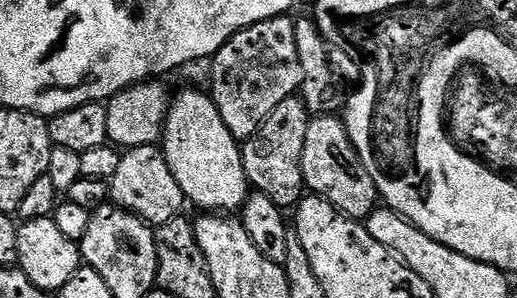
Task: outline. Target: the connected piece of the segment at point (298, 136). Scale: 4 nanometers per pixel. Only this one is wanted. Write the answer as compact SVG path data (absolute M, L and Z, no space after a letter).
M292 94L252 133L252 137L241 144L242 164L246 174L246 182L251 188L264 197L276 201L276 205L283 209L290 209L303 198L306 182L304 181L304 137L308 133L311 113L304 105L304 101L297 94Z

